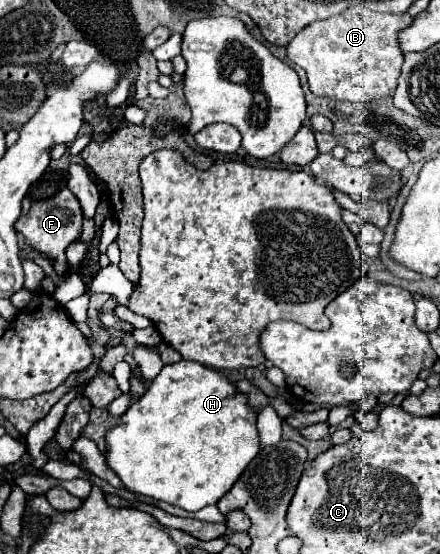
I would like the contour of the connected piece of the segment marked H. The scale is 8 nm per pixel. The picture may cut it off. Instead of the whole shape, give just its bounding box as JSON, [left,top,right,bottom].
[107,360,261,512]

